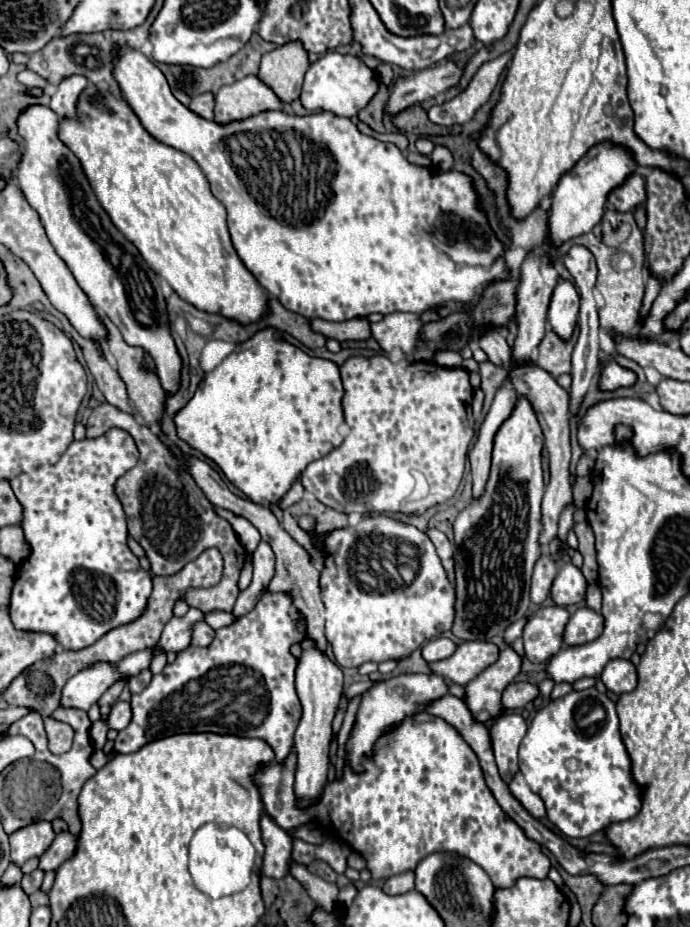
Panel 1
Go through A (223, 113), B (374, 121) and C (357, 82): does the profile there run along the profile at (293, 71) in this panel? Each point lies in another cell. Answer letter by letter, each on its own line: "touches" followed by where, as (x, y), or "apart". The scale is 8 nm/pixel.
A: touches (271, 89)
B: apart
C: touches (303, 81)

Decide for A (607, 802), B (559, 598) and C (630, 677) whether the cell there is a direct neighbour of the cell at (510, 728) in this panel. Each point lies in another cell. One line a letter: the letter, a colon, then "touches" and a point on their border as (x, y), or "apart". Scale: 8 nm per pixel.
A: touches (518, 747)
B: apart
C: apart

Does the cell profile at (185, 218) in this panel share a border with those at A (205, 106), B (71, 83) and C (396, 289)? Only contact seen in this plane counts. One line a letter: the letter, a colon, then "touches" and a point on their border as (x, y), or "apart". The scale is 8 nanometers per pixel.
A: apart
B: touches (75, 104)
C: touches (209, 188)

